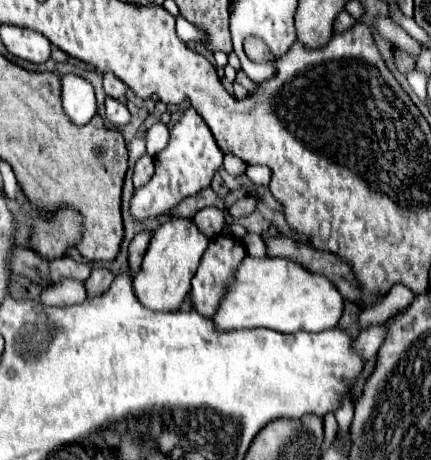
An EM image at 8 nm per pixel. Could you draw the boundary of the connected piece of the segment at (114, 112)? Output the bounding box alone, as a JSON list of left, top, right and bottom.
[104,98,130,128]

